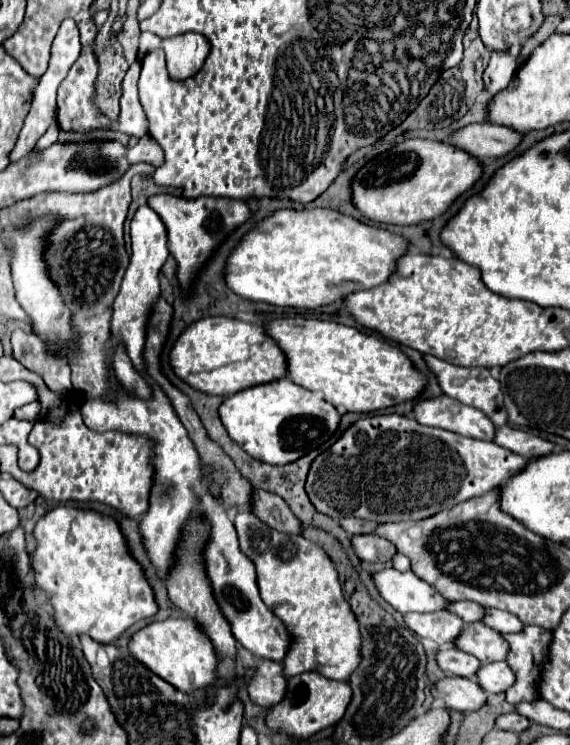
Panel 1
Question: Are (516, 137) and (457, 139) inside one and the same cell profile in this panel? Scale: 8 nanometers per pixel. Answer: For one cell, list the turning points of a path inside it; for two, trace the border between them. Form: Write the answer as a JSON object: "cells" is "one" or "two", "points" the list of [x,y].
{"cells":"one","points":[[501,135]]}

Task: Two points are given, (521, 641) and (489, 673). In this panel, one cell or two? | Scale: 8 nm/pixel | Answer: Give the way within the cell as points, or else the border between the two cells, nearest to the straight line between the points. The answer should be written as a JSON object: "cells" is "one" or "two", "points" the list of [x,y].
{"cells":"two","points":[[505,693],[507,693],[508,688],[511,688],[516,683],[515,672],[508,666],[506,661]]}

